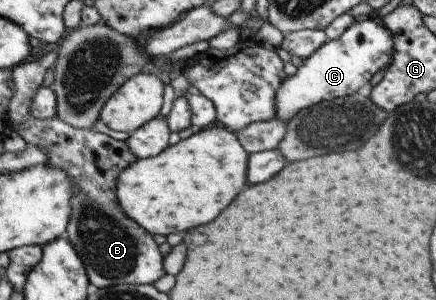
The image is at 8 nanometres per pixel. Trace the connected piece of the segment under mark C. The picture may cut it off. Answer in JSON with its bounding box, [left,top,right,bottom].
[275,18,394,125]

